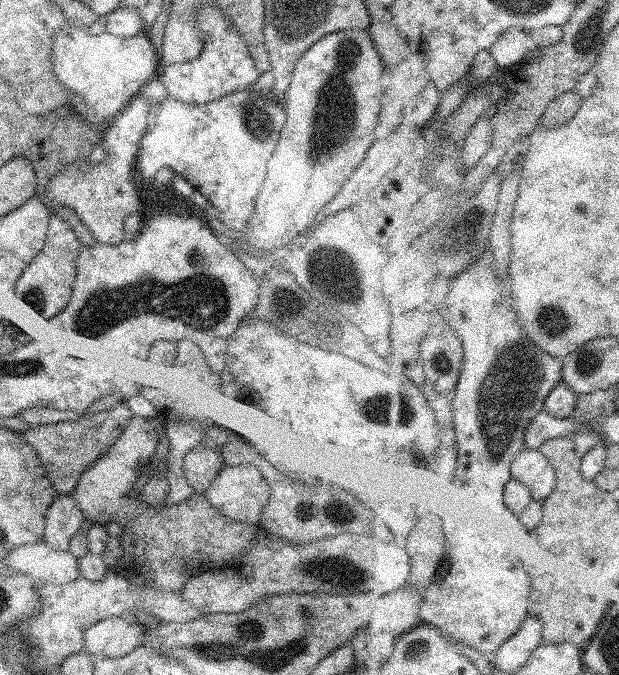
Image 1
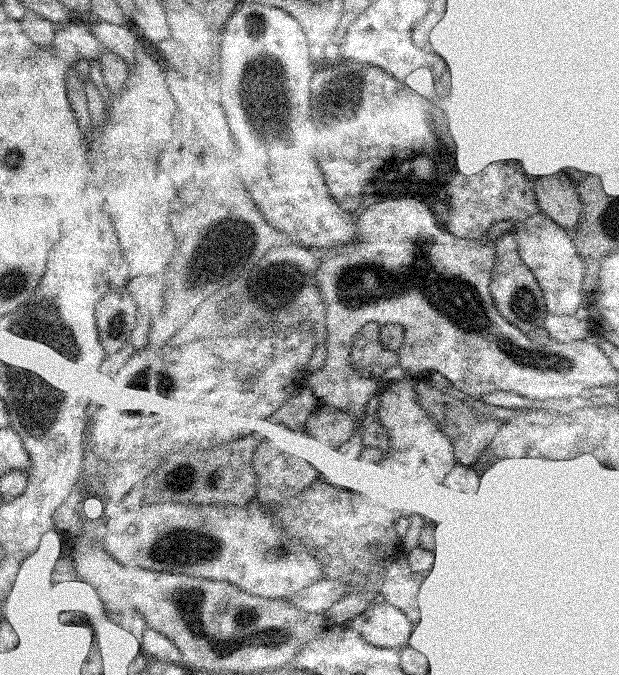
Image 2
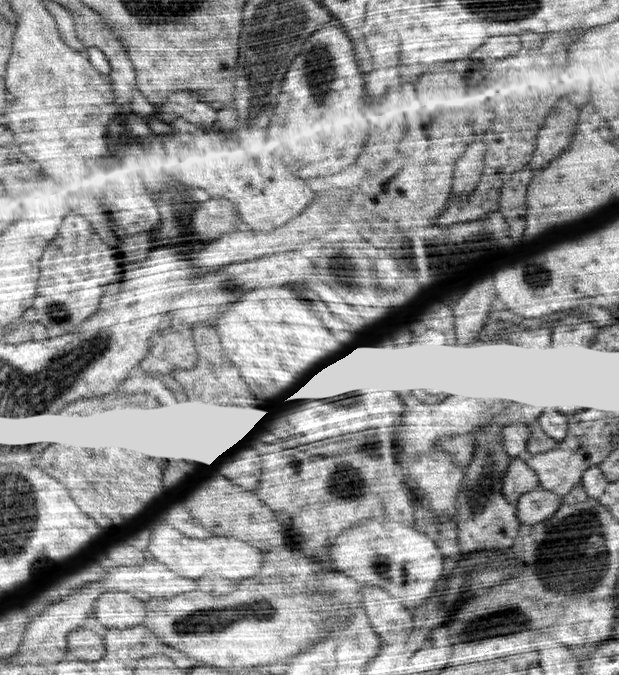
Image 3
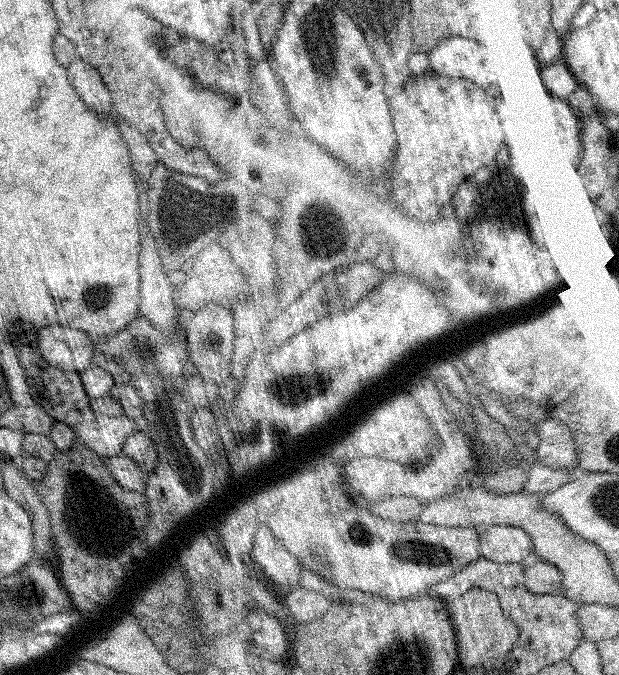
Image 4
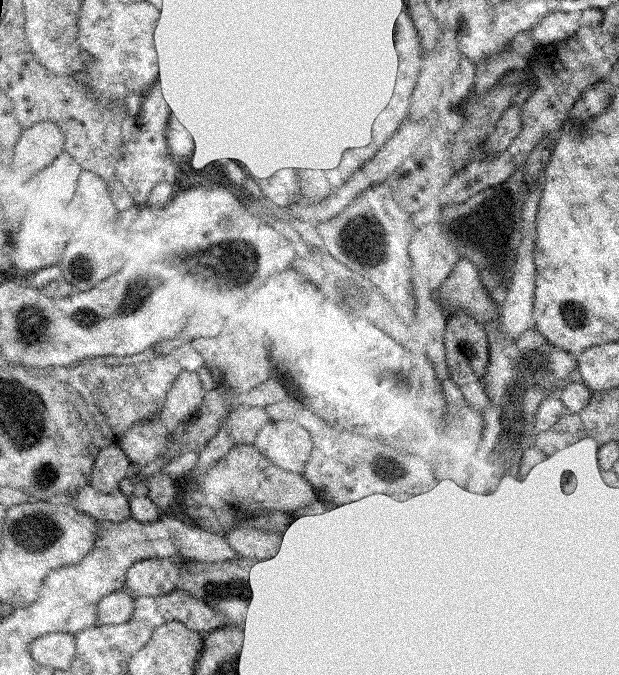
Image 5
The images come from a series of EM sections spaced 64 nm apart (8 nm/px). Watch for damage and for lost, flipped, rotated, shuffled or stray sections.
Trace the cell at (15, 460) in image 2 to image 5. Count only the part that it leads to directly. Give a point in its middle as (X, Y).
(612, 414)

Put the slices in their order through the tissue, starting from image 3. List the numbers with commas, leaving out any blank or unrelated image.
3, 4, 5, 1, 2

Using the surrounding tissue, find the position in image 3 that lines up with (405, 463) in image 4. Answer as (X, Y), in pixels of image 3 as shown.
(206, 539)

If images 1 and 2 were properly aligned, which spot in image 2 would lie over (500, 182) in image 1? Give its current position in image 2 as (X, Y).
(95, 132)

